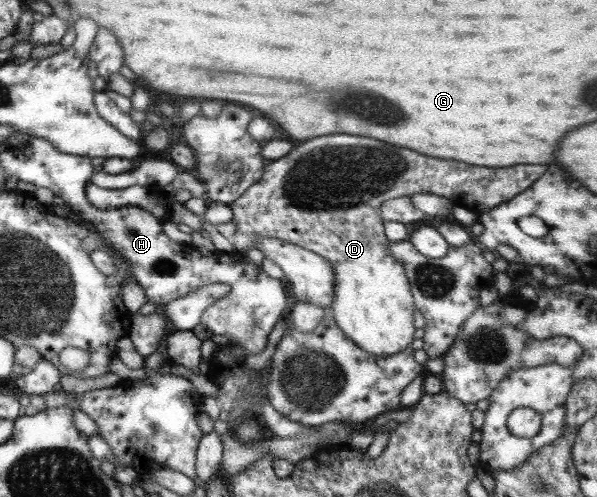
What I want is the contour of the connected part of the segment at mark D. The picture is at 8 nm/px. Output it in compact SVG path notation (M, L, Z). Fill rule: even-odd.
M344 133L314 137L304 141L296 149L290 149L284 157L267 162L262 167L262 175L258 177L258 181L246 187L246 191L238 199L227 205L232 211L230 221L235 227L229 241L233 251L244 253L250 247L252 239L258 241L258 238L276 238L324 257L334 269L334 300L329 314L335 325L358 348L383 361L386 356L395 355L410 347L414 339L415 305L402 264L392 259L386 250L388 240L384 235L378 212L382 201L414 193L431 193L448 199L452 197L452 201L462 201L464 197L468 197L468 193L476 191L475 213L479 215L522 193L522 189L532 185L532 181L536 181L544 173L544 169L546 165L514 165L506 169L486 169L460 161L440 161L436 157L424 157L410 149L400 149L382 141L356 135L352 137Z

